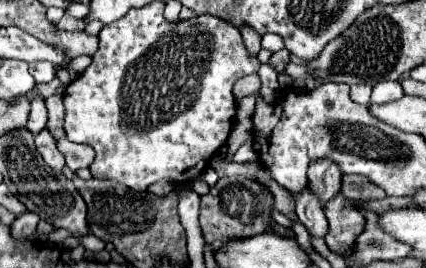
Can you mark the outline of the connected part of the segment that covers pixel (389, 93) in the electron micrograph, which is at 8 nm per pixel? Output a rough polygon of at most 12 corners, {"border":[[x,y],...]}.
{"border":[[383,81],[373,87],[371,103],[403,97],[401,83]]}

